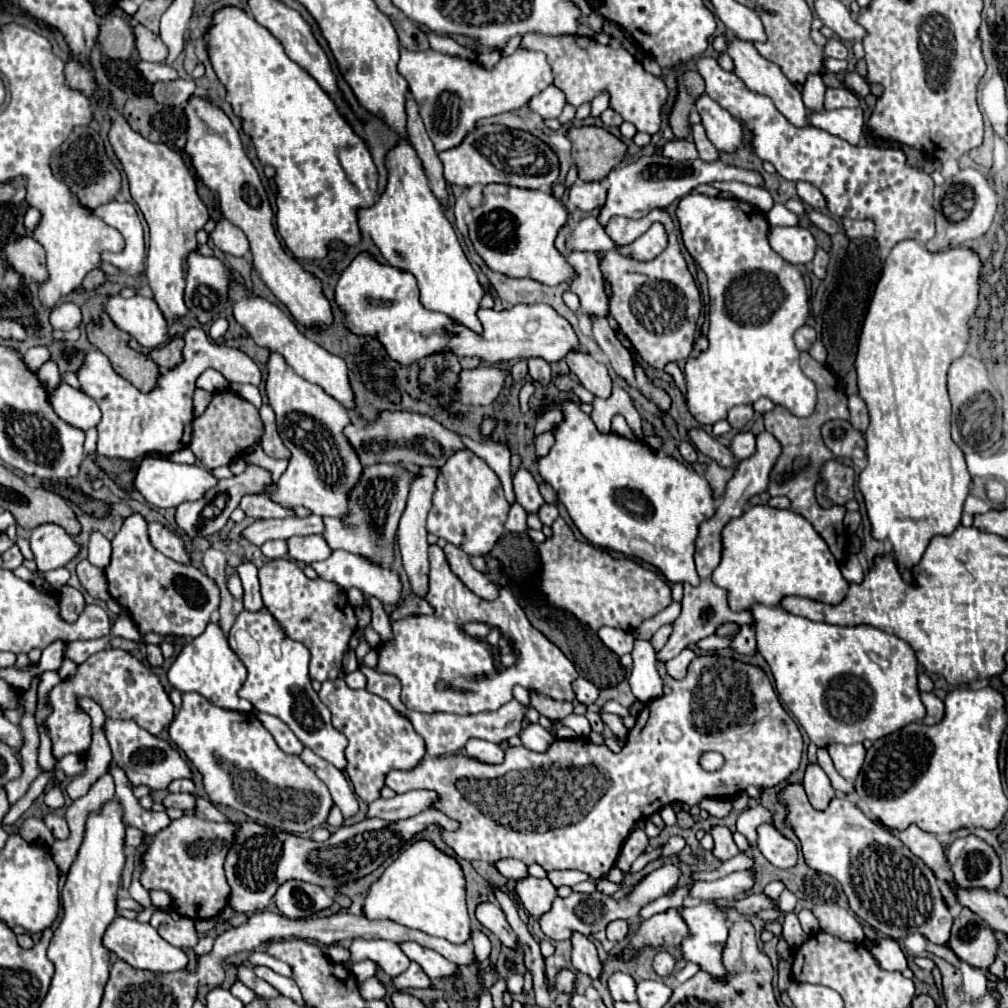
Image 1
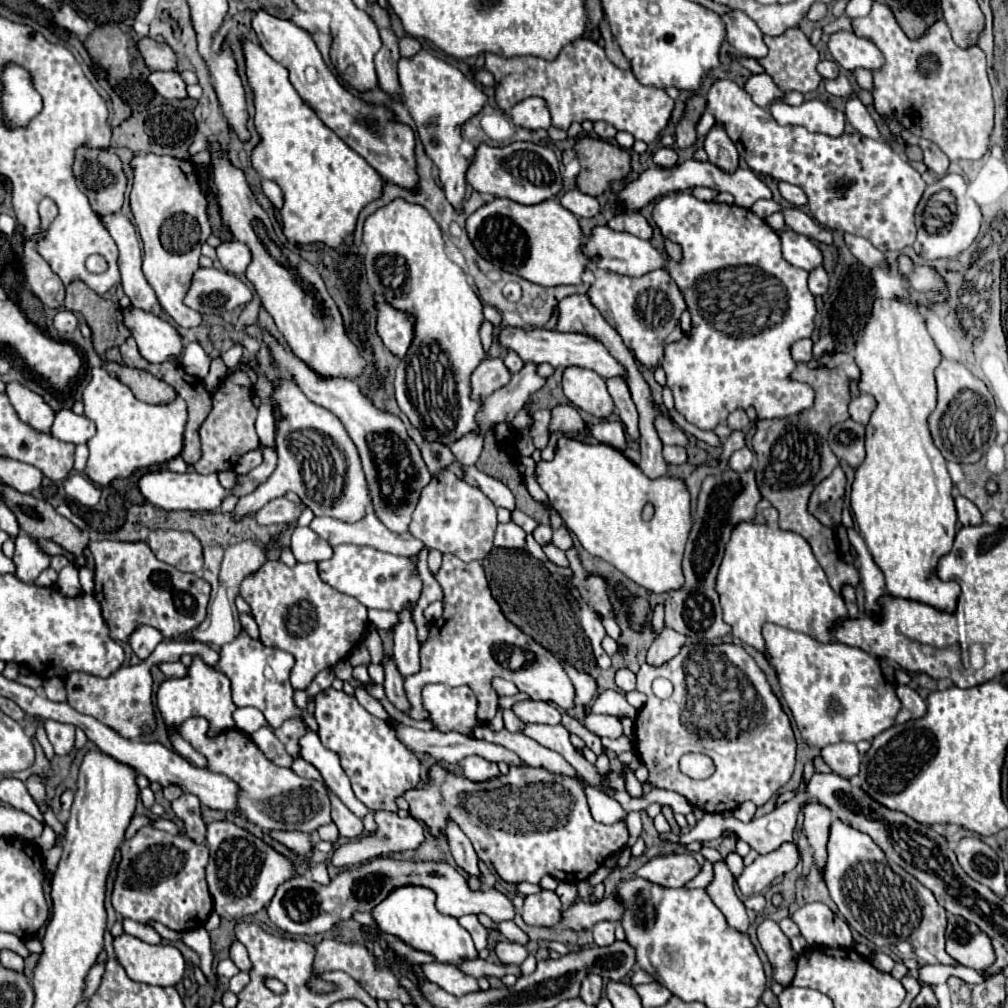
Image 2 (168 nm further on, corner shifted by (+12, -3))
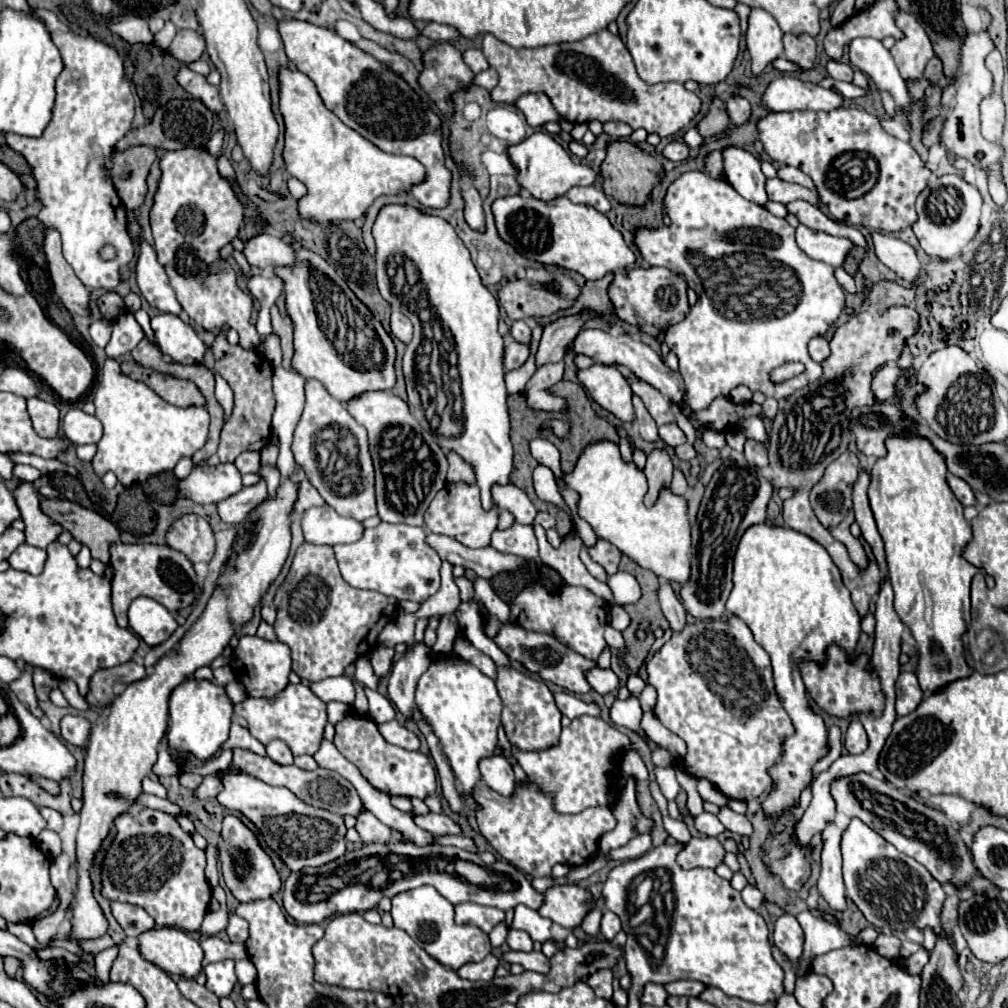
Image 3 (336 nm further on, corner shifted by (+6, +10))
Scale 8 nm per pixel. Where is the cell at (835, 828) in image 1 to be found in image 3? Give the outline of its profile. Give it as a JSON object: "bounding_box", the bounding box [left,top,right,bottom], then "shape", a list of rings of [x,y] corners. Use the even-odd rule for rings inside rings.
{"bounding_box":[842,819,946,933],"shape":[[[852,819],[842,835],[842,857],[846,895],[876,929],[904,931],[908,927],[932,927],[940,933],[940,911],[946,893],[924,865],[902,855],[860,819]]]}

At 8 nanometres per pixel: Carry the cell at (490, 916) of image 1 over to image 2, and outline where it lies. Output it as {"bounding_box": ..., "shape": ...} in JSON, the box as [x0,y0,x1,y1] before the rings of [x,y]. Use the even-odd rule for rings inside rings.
{"bounding_box":[494,942,528,966],"shape":[[[498,942],[494,946],[494,952],[502,964],[514,964],[514,966],[520,966],[528,956],[526,948],[522,944],[514,944],[514,942]]]}

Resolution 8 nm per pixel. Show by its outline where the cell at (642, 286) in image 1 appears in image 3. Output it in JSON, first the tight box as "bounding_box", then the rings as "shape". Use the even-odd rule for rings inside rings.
{"bounding_box":[608,267,690,337],"shape":[[[634,267],[626,277],[620,271],[616,271],[616,279],[610,285],[608,295],[620,319],[640,327],[644,333],[654,337],[664,333],[672,323],[682,321],[690,311],[686,297],[686,281],[666,267]]]}

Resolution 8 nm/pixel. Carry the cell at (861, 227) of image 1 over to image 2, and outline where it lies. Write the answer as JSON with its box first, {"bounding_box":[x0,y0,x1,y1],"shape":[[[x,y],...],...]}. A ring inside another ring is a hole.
{"bounding_box":[844,234,884,268],"shape":[[[844,234],[844,242],[850,248],[850,252],[868,268],[874,268],[876,264],[884,264],[884,254],[880,250],[876,250],[870,240],[862,238],[862,236],[854,236],[854,234]]]}

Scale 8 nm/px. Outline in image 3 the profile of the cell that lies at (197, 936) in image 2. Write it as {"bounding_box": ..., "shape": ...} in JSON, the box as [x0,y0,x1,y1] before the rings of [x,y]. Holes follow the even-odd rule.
{"bounding_box":[206,959,236,997],"shape":[[[227,959],[225,961],[210,963],[206,969],[208,983],[206,987],[216,995],[216,997],[228,997],[232,987],[236,985],[235,962]]]}

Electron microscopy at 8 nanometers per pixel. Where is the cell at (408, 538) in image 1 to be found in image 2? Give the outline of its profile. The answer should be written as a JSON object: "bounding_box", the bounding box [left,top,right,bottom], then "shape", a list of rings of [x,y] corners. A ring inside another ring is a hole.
{"bounding_box":[394,602,420,676],"shape":[[[406,602],[406,610],[398,612],[398,624],[394,626],[394,660],[402,676],[410,676],[420,670],[420,644],[416,638],[412,610],[414,604]]]}

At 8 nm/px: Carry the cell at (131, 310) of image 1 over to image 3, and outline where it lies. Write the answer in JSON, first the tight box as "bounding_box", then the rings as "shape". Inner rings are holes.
{"bounding_box":[152,313,206,365],"shape":[[[160,313],[152,317],[152,329],[156,333],[160,351],[170,355],[176,363],[182,365],[202,363],[206,345],[196,335],[196,331],[190,325],[186,325],[180,317]]]}

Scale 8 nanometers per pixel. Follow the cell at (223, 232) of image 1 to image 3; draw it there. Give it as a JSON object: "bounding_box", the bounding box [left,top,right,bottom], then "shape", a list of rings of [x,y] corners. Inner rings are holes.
{"bounding_box":[244,229,296,269],"shape":[[[266,229],[266,233],[250,239],[244,247],[244,255],[250,265],[256,265],[260,269],[286,267],[296,263],[294,247],[288,245],[274,229]]]}

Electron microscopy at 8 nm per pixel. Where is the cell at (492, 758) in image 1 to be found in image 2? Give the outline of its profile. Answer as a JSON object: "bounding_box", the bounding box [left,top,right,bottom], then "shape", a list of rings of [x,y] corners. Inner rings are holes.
{"bounding_box":[462,756,500,782],"shape":[[[470,756],[470,758],[462,760],[462,774],[468,780],[482,782],[482,780],[488,780],[492,776],[498,776],[500,770],[498,770],[498,764],[494,764],[494,762],[486,762],[484,758]]]}

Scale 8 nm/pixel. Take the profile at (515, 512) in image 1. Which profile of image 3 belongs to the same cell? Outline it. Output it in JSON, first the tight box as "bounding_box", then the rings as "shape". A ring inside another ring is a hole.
{"bounding_box":[490,523,538,559],"shape":[[[514,523],[506,531],[494,531],[490,545],[502,553],[512,553],[526,559],[538,559],[538,543],[534,529],[530,525]]]}

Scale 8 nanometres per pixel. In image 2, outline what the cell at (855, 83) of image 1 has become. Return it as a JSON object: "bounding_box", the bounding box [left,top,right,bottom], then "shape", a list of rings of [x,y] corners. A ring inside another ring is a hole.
{"bounding_box":[844,96,880,140],"shape":[[[852,96],[852,98],[846,102],[846,110],[844,110],[844,112],[846,112],[848,122],[850,122],[860,134],[864,134],[864,136],[868,136],[868,138],[874,138],[874,140],[880,138],[878,128],[876,128],[876,124],[874,124],[872,116],[868,114],[868,108],[866,108],[856,96]]]}

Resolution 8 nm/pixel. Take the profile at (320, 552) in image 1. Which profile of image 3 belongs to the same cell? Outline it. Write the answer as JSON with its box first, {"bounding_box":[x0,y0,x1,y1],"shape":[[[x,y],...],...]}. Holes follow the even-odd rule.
{"bounding_box":[302,505,364,545],"shape":[[[330,505],[312,507],[302,519],[304,537],[314,545],[338,545],[358,541],[364,533],[362,521],[338,515]]]}

